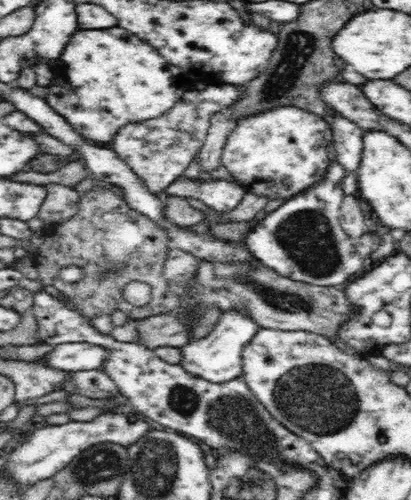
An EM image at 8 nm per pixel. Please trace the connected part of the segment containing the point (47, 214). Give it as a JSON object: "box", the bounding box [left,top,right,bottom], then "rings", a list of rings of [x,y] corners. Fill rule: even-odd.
{"box":[37,184,80,225],"rings":[[[44,184],[46,198],[37,217],[48,225],[72,218],[80,208],[80,192],[62,184]]]}

